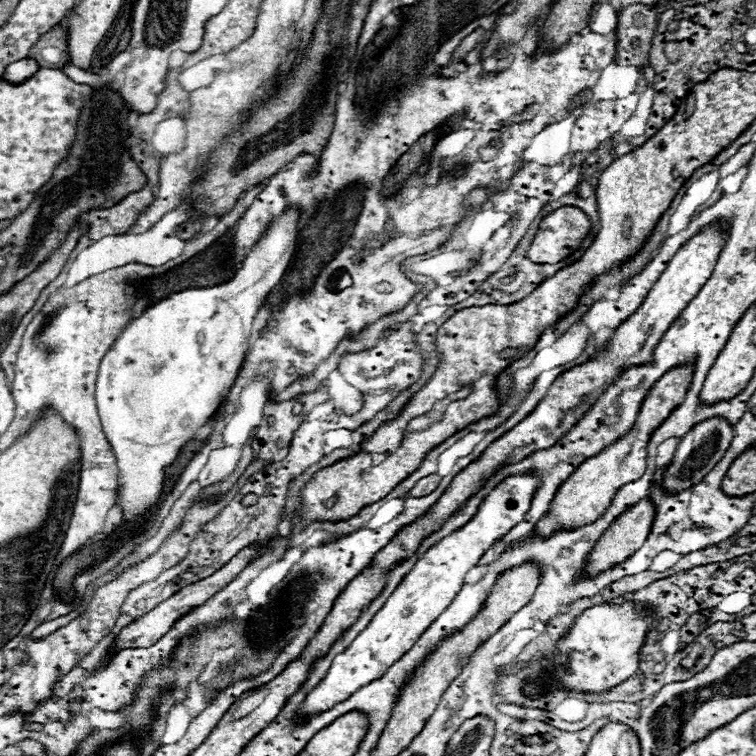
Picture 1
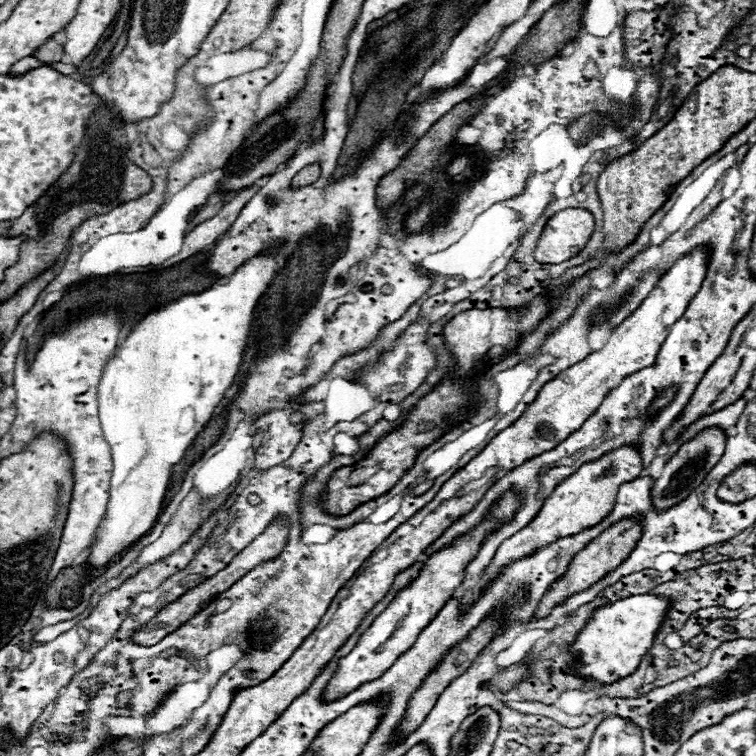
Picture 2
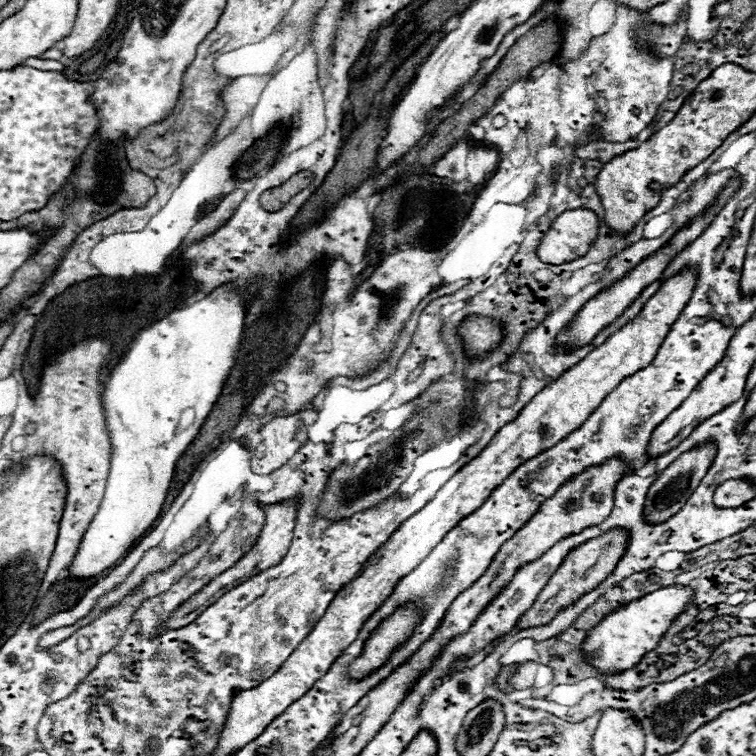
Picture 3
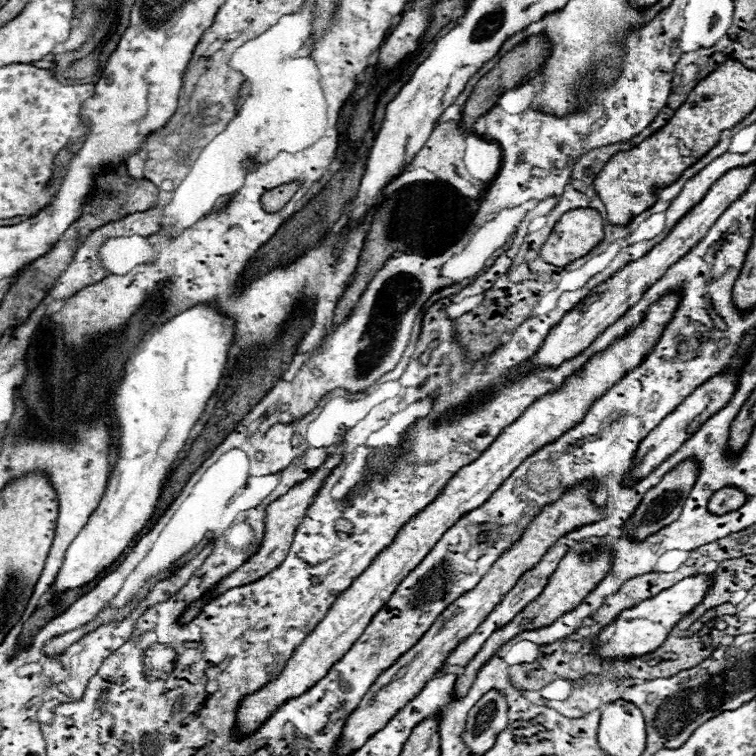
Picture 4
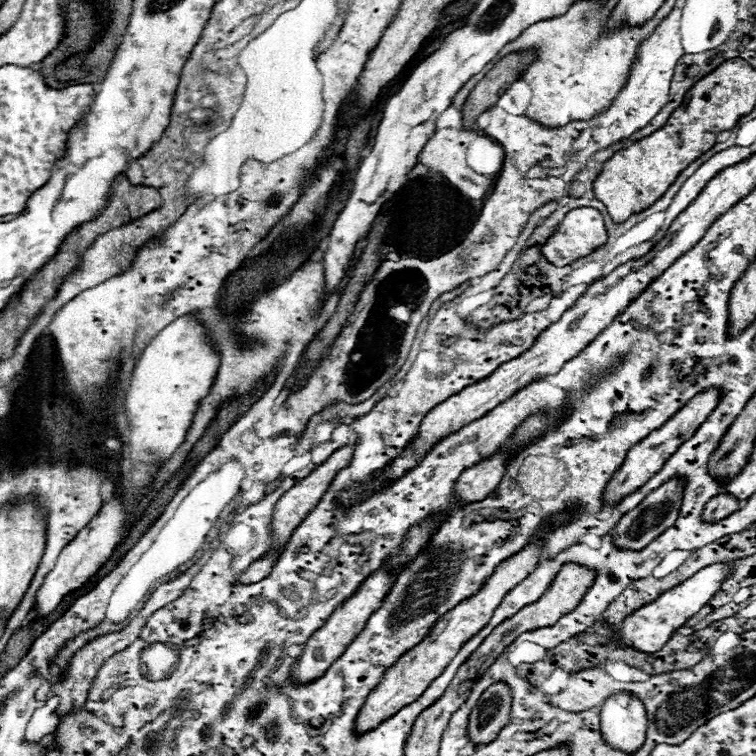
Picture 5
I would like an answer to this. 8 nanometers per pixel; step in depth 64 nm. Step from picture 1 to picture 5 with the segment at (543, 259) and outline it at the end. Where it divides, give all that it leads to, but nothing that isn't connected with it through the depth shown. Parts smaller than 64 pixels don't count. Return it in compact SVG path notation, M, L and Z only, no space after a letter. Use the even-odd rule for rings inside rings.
M574 208L560 222L558 230L542 246L542 254L554 266L572 264L588 256L608 240L602 214L594 208Z

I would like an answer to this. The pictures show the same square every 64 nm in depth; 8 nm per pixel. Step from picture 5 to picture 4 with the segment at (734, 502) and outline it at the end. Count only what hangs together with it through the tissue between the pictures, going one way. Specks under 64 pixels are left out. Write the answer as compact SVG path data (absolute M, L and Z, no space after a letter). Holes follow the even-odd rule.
M724 486L718 492L714 492L714 496L710 498L708 508L714 514L722 514L722 512L738 510L746 500L748 500L748 496L742 490L734 488L734 486Z

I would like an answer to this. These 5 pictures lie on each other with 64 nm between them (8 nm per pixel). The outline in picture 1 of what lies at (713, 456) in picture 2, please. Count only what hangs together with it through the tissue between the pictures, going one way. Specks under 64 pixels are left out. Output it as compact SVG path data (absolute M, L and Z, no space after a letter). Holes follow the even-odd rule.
M714 416L714 418L702 420L696 426L692 426L690 432L678 444L678 450L672 458L672 464L664 476L664 486L670 490L684 490L688 486L698 484L716 466L716 462L724 456L732 438L734 438L732 424L728 424L728 420L722 416Z

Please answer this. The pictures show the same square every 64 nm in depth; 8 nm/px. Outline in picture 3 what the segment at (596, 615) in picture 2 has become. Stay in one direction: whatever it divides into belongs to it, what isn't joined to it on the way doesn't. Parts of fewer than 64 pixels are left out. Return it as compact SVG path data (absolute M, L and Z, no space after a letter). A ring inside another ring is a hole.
M670 586L670 588L656 590L652 594L646 594L638 600L632 600L632 602L620 606L618 610L606 614L588 632L580 650L586 654L588 662L604 676L624 672L624 670L636 666L644 654L648 654L650 650L656 648L656 644L662 640L662 636L668 630L674 616L678 616L678 612L682 612L682 608L686 608L686 604L690 604L690 600L692 600L692 588L688 588L688 586L686 588Z

